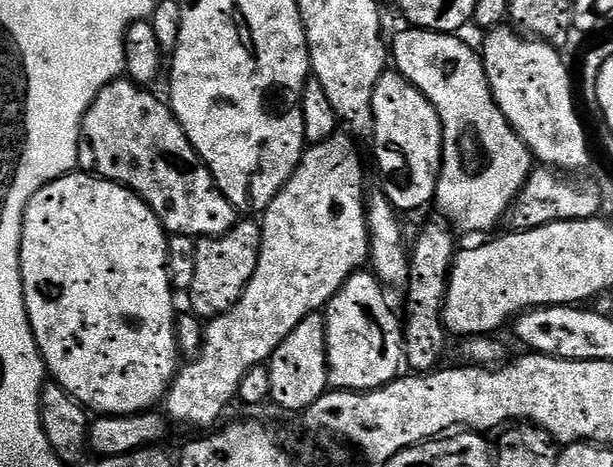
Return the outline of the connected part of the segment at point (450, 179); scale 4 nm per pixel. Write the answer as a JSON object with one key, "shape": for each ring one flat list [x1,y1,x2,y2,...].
{"shape":[[407,30,398,32,396,40,390,43,395,70,405,75,427,97,430,105,434,105,444,130,444,160,436,186,435,206,440,206,441,213,445,215,441,216,454,225,457,232,488,231,502,223,512,210,513,201,534,170,532,152,520,140,520,134,508,124,502,109,498,109,484,72,483,58,477,52,475,55,460,37,452,33]]}

